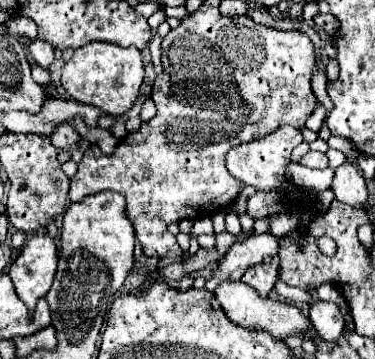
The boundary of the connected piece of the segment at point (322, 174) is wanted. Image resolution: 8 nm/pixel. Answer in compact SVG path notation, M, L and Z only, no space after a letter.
M292 162L288 168L286 168L286 178L292 180L300 190L312 194L312 196L318 196L320 192L328 190L332 180L334 180L334 170L332 168L326 168L326 170L310 170L302 164L296 164Z

